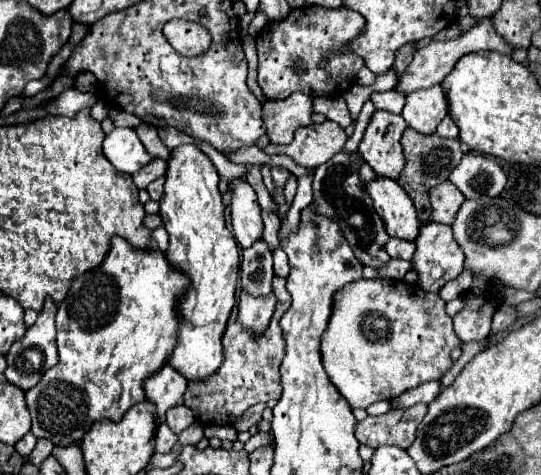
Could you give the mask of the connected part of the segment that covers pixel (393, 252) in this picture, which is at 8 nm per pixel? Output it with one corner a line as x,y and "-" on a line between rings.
391,238
387,242
387,254
391,258
403,258
403,260
411,260
415,254
415,242
407,242
407,240
397,240

